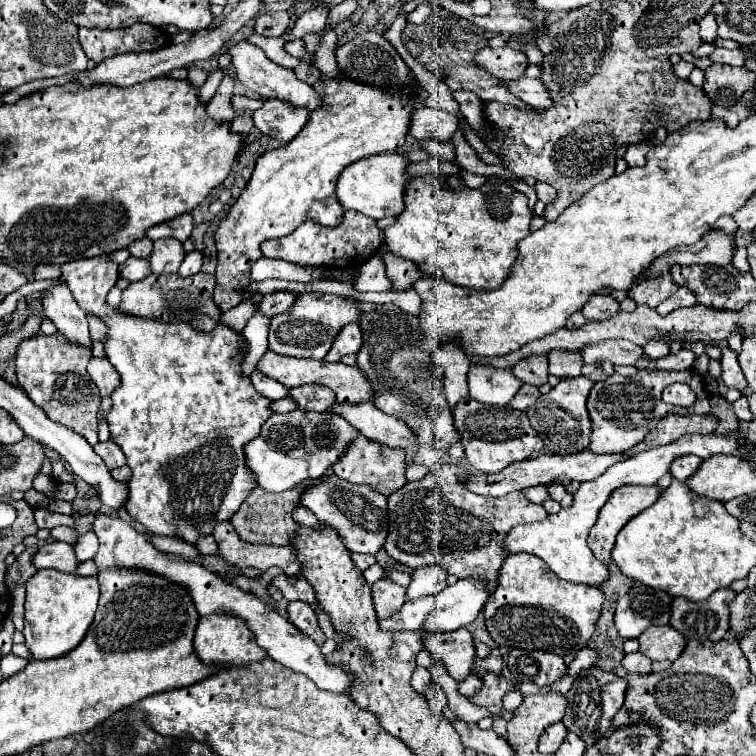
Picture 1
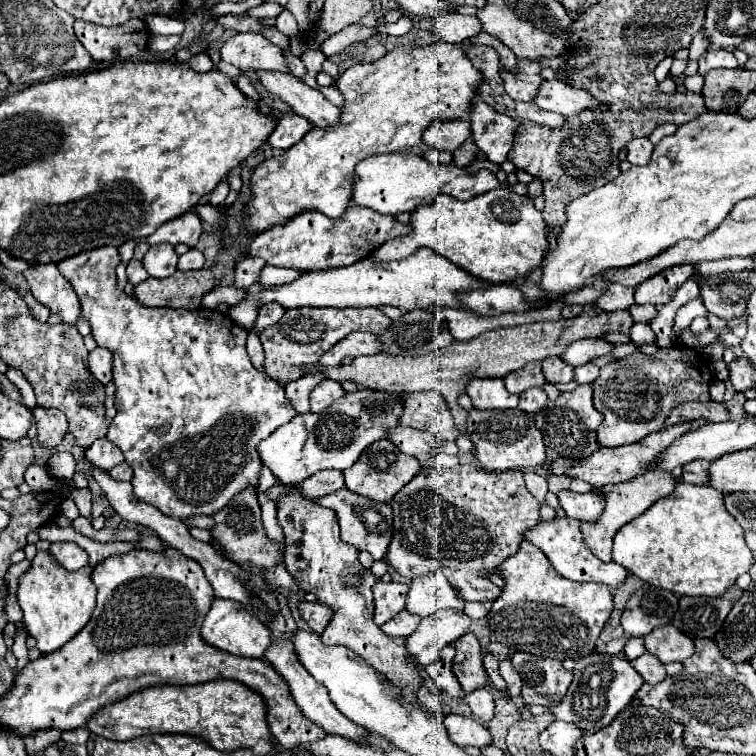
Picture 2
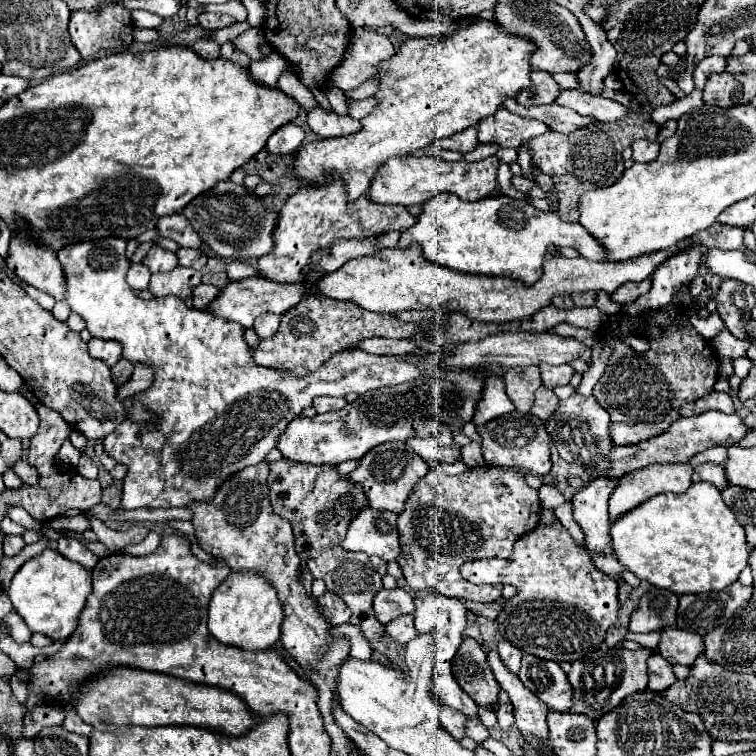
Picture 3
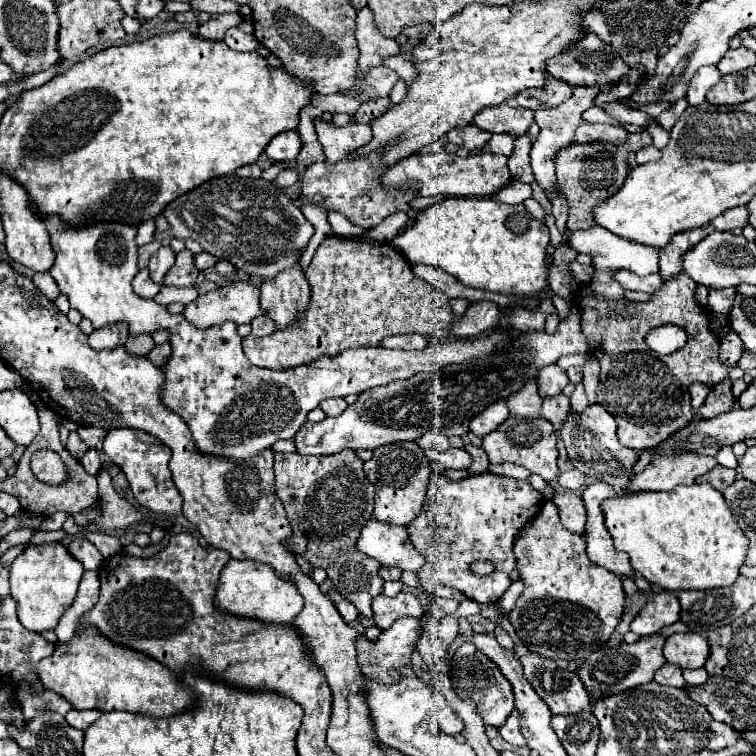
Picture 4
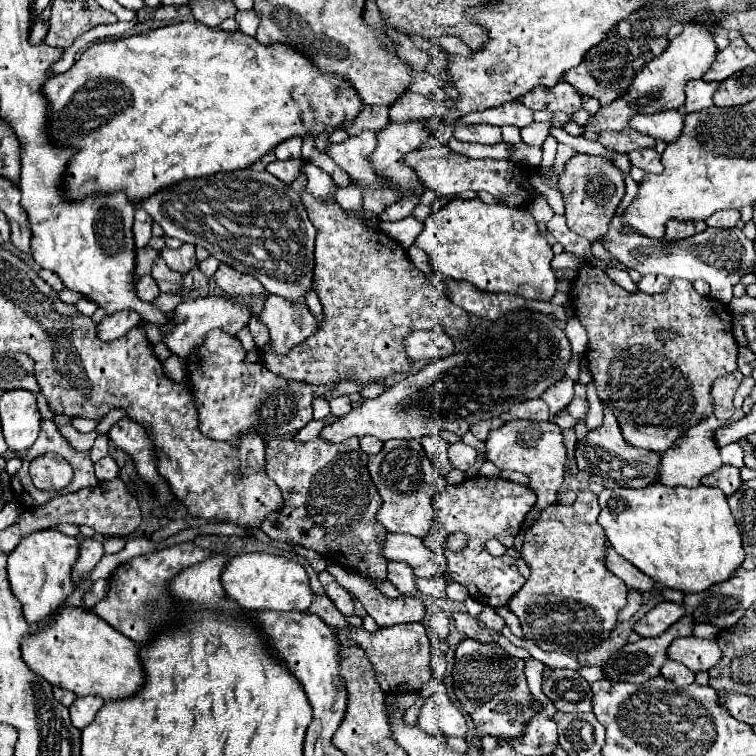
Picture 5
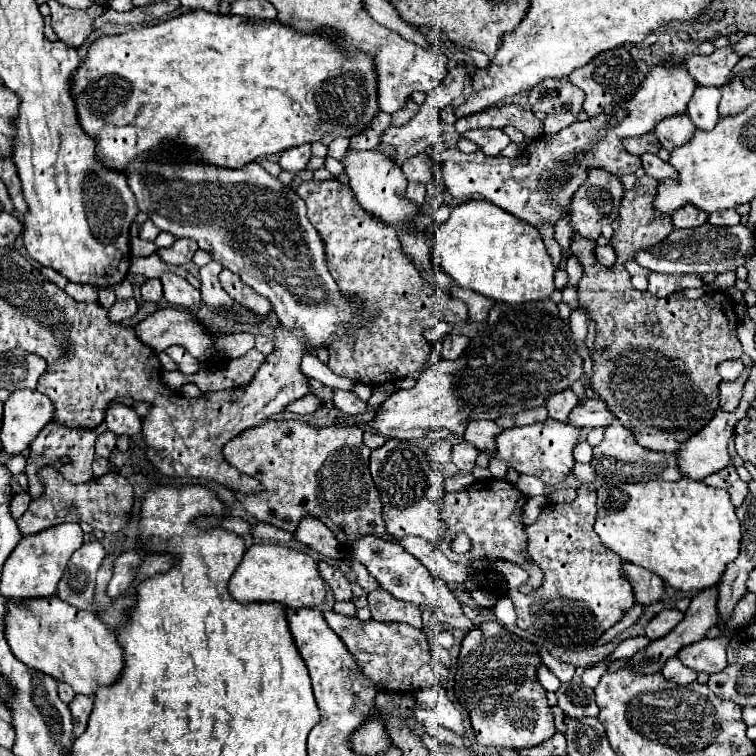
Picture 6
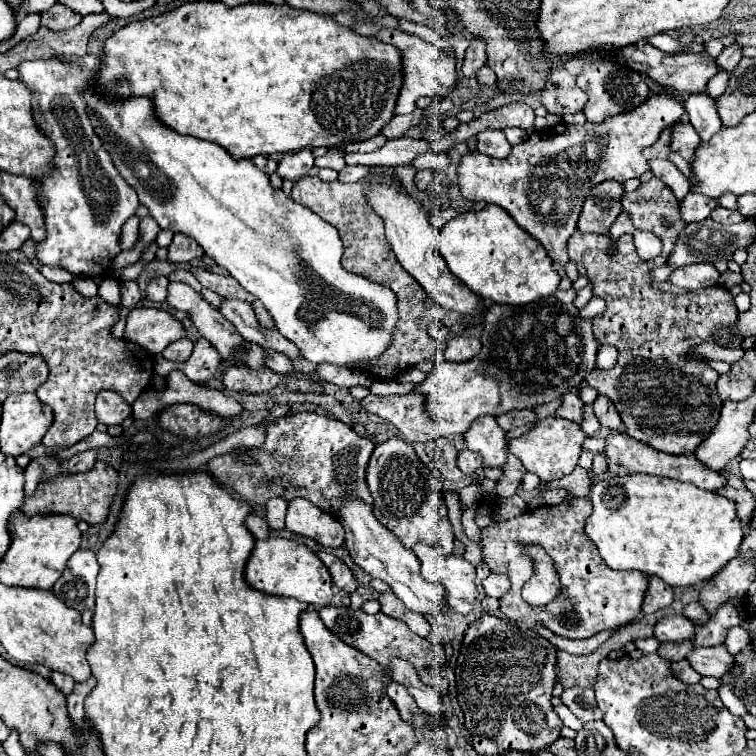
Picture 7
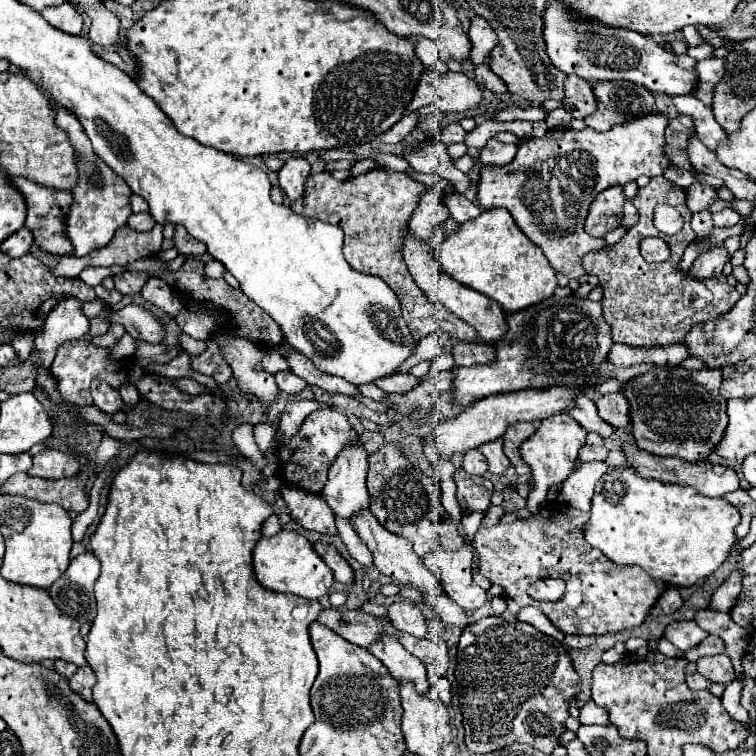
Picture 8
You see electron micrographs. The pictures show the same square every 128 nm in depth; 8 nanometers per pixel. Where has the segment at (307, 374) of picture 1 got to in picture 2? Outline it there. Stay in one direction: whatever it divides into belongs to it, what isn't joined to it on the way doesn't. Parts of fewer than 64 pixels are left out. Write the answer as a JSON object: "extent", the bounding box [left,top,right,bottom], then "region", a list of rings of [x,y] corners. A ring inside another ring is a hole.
{"extent":[304,304,634,408],"region":[[[592,304],[584,306],[584,312],[570,320],[556,320],[556,322],[534,322],[534,324],[522,324],[512,328],[496,328],[490,332],[484,332],[468,342],[452,342],[448,348],[424,354],[424,356],[358,356],[350,366],[338,364],[332,368],[324,368],[320,364],[312,364],[304,368],[304,374],[324,374],[326,378],[332,378],[336,382],[354,382],[362,388],[372,388],[378,392],[388,394],[400,394],[400,392],[420,392],[420,390],[436,390],[448,398],[448,408],[458,406],[456,398],[466,392],[466,384],[472,378],[504,378],[508,372],[524,368],[528,362],[540,362],[548,356],[560,356],[564,348],[570,342],[582,340],[582,338],[596,338],[602,334],[618,332],[618,334],[630,334],[634,320],[628,310],[618,312],[600,312]]]}

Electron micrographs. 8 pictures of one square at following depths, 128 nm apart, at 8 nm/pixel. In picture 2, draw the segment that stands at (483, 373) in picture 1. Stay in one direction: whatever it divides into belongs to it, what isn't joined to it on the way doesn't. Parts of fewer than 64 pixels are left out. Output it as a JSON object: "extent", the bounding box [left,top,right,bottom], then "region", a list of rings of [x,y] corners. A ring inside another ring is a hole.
{"extent":[466,378,518,408],"region":[[[472,378],[466,386],[472,404],[484,408],[518,408],[518,396],[508,392],[502,378]]]}

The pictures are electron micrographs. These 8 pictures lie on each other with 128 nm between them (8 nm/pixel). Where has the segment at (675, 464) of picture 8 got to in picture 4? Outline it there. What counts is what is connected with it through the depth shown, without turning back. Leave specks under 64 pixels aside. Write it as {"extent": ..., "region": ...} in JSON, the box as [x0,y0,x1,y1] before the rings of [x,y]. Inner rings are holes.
{"extent":[560,406,638,492],"region":[[[588,406],[584,412],[576,416],[570,412],[568,420],[560,426],[560,438],[566,446],[568,460],[574,464],[574,468],[584,472],[590,480],[608,482],[610,486],[616,486],[618,492],[624,490],[624,486],[628,486],[632,466],[638,460],[638,454],[630,448],[624,448],[618,442],[616,420],[602,406]]]}

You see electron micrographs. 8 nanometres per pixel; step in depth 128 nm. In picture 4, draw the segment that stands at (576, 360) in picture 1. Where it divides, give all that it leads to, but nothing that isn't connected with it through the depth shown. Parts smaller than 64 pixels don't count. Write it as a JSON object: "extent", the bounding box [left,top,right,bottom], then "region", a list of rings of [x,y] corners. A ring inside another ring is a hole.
{"extent":[538,364,568,396],"region":[[[552,364],[552,368],[544,368],[544,372],[540,372],[540,380],[538,380],[540,396],[556,396],[564,390],[566,384],[568,384],[566,372],[556,364]]]}

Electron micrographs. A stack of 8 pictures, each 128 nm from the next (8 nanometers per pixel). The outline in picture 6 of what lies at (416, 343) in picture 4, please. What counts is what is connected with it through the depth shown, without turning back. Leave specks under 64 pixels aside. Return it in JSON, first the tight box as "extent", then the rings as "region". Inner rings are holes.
{"extent":[440,334,468,360],"region":[[[448,334],[440,342],[440,356],[444,356],[446,360],[456,360],[466,346],[468,346],[468,336]]]}

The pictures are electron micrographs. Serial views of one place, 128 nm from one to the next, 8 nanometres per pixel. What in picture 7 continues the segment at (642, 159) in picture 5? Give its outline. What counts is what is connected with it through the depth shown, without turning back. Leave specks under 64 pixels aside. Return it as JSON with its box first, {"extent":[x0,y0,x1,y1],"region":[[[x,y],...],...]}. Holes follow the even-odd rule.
{"extent":[648,158,690,200],"region":[[[656,158],[656,160],[650,160],[648,164],[650,164],[650,172],[654,176],[658,176],[674,192],[674,196],[678,200],[682,200],[688,194],[688,190],[690,190],[688,178],[670,160],[658,160]]]}

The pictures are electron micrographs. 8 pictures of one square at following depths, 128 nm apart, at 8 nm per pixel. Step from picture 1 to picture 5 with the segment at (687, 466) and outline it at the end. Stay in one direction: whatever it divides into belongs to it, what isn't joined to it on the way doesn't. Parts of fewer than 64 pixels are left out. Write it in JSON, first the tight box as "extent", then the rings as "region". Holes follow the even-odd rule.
{"extent":[702,466,742,496],"region":[[[722,466],[720,470],[712,472],[710,476],[704,476],[704,478],[702,478],[702,484],[704,484],[704,486],[716,486],[716,488],[720,488],[726,496],[730,496],[730,494],[734,494],[734,492],[740,488],[740,484],[742,484],[742,480],[740,480],[740,470],[734,468],[734,466]]]}

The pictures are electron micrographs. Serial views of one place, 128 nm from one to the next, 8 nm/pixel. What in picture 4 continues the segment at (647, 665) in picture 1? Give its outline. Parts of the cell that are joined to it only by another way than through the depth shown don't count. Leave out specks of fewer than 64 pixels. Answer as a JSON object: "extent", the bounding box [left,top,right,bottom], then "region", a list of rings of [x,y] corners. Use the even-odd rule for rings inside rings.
{"extent":[654,664,686,688],"region":[[[664,664],[662,668],[656,670],[656,676],[654,676],[654,682],[658,684],[666,684],[666,686],[676,686],[676,688],[684,688],[686,682],[682,678],[682,670],[674,664]]]}

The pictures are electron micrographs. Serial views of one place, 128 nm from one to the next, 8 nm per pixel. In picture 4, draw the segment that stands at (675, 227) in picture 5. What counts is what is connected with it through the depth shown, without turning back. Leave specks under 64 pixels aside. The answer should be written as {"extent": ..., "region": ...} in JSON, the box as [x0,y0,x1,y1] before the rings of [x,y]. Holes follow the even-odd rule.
{"extent":[659,228,708,281],"region":[[[696,228],[692,232],[680,232],[670,240],[670,244],[666,248],[660,250],[659,273],[664,281],[670,280],[672,276],[682,272],[680,260],[684,256],[684,252],[688,252],[688,248],[694,248],[704,236],[708,236],[708,232],[704,228]]]}

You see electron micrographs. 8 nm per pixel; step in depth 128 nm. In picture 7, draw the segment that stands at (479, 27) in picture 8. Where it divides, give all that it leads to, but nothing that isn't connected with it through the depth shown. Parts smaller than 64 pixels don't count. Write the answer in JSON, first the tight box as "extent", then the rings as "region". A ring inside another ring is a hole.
{"extent":[460,38,486,78],"region":[[[472,38],[470,46],[466,50],[464,64],[462,64],[460,72],[462,72],[464,78],[474,78],[478,68],[482,68],[484,64],[486,64],[486,44],[480,38]]]}

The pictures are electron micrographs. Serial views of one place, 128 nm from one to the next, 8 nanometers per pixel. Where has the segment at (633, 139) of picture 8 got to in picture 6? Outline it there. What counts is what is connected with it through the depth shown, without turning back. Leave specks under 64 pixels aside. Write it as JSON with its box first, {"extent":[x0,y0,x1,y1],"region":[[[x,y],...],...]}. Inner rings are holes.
{"extent":[428,62,696,228],"region":[[[682,62],[656,64],[650,66],[632,100],[616,104],[608,108],[608,112],[588,118],[586,122],[574,122],[550,138],[540,136],[516,158],[486,156],[482,150],[464,154],[458,148],[432,150],[428,158],[434,174],[454,198],[468,200],[472,194],[482,194],[492,204],[536,228],[544,220],[556,224],[558,218],[562,218],[562,210],[570,206],[572,194],[580,188],[590,168],[604,168],[616,176],[632,174],[642,168],[640,158],[628,154],[620,138],[648,134],[662,118],[686,112],[694,88],[696,80],[688,76]]]}

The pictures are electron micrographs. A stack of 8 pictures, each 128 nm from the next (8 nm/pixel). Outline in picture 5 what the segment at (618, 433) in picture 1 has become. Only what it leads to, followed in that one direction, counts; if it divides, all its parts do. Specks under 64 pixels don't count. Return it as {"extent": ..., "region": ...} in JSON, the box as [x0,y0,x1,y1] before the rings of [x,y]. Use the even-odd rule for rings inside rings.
{"extent":[570,264,738,454],"region":[[[586,264],[578,270],[572,284],[570,302],[576,310],[576,318],[588,332],[586,360],[598,396],[616,414],[622,436],[628,444],[664,454],[690,426],[712,416],[712,382],[718,376],[734,372],[738,356],[738,346],[732,336],[732,312],[726,310],[720,300],[696,294],[692,282],[684,279],[672,280],[666,292],[660,294],[630,294],[612,282],[604,270]],[[660,328],[670,328],[678,332],[678,336],[660,342],[656,340],[656,330]]]}

